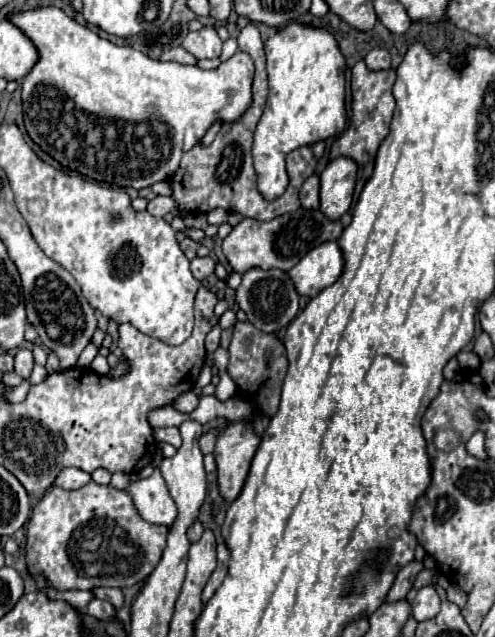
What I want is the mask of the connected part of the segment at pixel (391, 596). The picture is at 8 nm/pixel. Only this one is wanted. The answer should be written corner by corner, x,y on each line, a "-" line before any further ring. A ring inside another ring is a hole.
418,561
408,563
408,567
404,567
404,569
398,573
398,577
396,577
396,581
394,581
392,589
388,591
386,603
402,601
402,599
408,595
408,591
412,589
412,581
416,579
416,575
418,575
418,571
420,571
420,569
422,569
422,563
418,563

